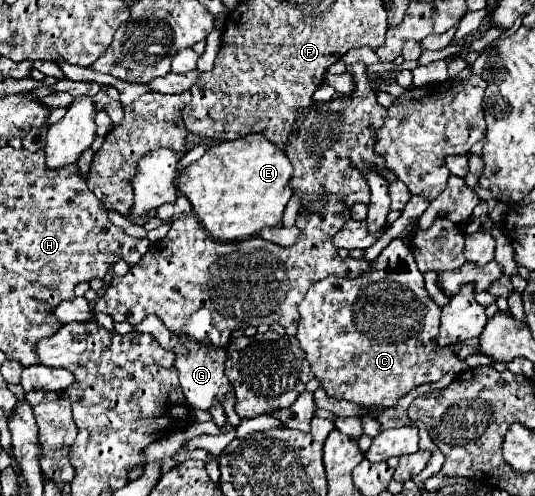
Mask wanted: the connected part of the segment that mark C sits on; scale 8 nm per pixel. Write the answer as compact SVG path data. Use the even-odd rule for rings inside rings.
M399 237L393 239L371 265L371 273L357 279L327 277L313 285L299 305L301 319L297 339L307 355L307 361L311 363L313 375L321 381L329 397L353 401L361 407L393 407L397 399L409 393L413 387L439 381L463 361L455 355L453 347L437 345L441 307L429 299L423 273L415 265L409 243Z

